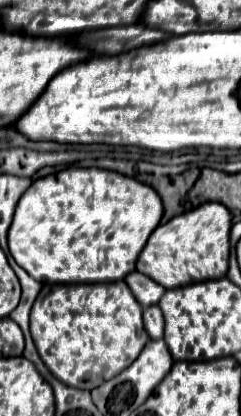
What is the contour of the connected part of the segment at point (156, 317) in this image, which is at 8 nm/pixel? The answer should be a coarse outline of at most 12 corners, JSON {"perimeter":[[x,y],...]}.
{"perimeter":[[157,305],[143,309],[151,339],[163,337],[163,315]]}

